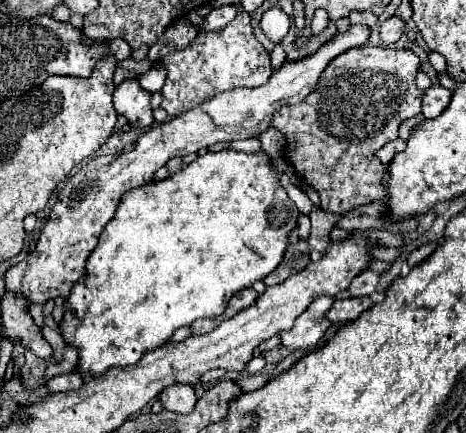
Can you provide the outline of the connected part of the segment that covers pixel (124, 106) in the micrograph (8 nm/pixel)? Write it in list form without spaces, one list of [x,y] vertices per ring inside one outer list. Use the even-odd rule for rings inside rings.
[[[136,79],[120,83],[114,91],[114,109],[118,115],[126,117],[130,127],[146,129],[154,123],[150,109],[150,95],[138,87]]]

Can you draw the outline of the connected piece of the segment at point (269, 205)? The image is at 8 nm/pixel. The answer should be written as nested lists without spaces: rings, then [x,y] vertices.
[[[226,149],[226,151],[220,151],[220,153],[206,153],[206,155],[198,157],[196,161],[192,161],[190,165],[186,165],[184,169],[180,169],[178,173],[164,179],[164,181],[154,181],[150,185],[134,189],[132,193],[126,193],[122,197],[122,203],[120,203],[118,211],[116,211],[114,219],[104,227],[100,243],[96,245],[96,251],[90,253],[90,259],[86,263],[86,275],[72,289],[72,293],[68,297],[68,309],[64,313],[66,319],[58,329],[66,343],[72,343],[74,347],[78,347],[78,353],[80,353],[78,367],[80,367],[80,371],[102,375],[110,367],[134,365],[134,363],[140,361],[140,357],[146,351],[164,345],[178,327],[190,325],[192,321],[202,319],[202,317],[218,317],[218,315],[222,315],[222,311],[226,309],[228,299],[234,293],[238,293],[238,291],[242,291],[246,287],[252,287],[254,281],[264,279],[266,275],[270,275],[278,267],[278,263],[282,261],[282,257],[284,257],[284,253],[288,249],[288,233],[296,227],[298,217],[300,217],[300,211],[296,209],[296,205],[290,203],[284,187],[280,185],[276,169],[272,167],[272,161],[264,151],[240,153],[240,151]]]

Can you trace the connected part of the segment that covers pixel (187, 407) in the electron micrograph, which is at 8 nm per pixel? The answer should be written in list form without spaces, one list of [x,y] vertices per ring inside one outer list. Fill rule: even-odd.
[[[190,385],[168,387],[166,391],[160,393],[160,401],[162,401],[164,409],[168,409],[168,411],[188,415],[190,411],[194,411],[194,405],[196,405],[194,387],[190,387]]]

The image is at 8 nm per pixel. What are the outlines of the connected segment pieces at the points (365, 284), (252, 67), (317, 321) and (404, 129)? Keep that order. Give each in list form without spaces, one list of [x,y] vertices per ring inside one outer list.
[[[368,269],[368,271],[364,271],[362,275],[358,275],[358,277],[356,277],[356,279],[350,283],[348,293],[350,293],[350,297],[372,295],[372,293],[376,291],[378,281],[380,281],[380,275],[378,275],[378,273],[374,273],[372,269]]]
[[[240,11],[232,23],[218,31],[198,31],[196,39],[180,51],[174,51],[160,59],[166,67],[166,81],[160,89],[160,107],[170,115],[178,117],[202,101],[212,99],[216,93],[230,91],[234,87],[260,87],[272,75],[270,55],[262,43],[254,37],[250,25],[250,13]]]
[[[330,297],[316,299],[310,305],[310,311],[304,311],[296,319],[296,323],[290,331],[280,333],[282,335],[282,345],[288,347],[290,351],[314,347],[322,339],[326,329],[330,327],[330,319],[326,319],[326,311],[330,309],[330,305],[332,305]]]
[[[420,113],[420,115],[414,115],[414,117],[410,117],[402,127],[400,127],[400,137],[406,141],[408,137],[410,137],[410,131],[416,127],[416,125],[420,125],[424,121],[424,115]]]

